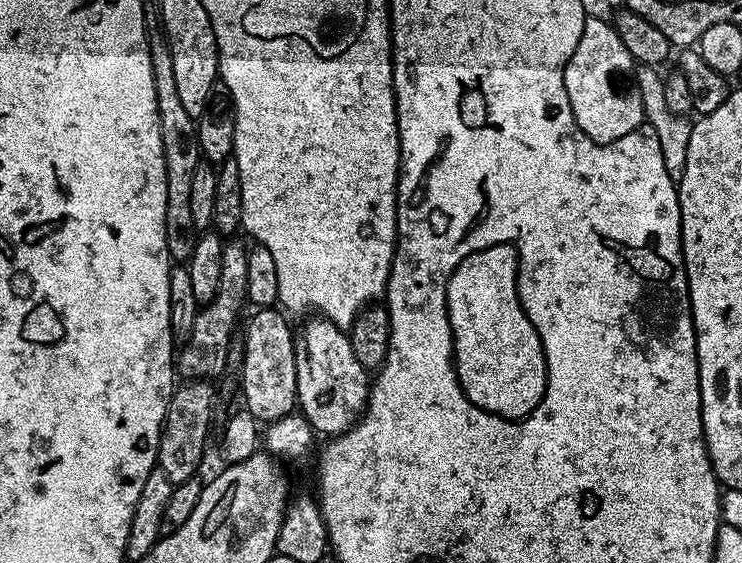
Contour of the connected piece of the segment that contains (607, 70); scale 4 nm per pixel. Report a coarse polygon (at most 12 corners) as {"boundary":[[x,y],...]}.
{"boundary":[[585,16],[564,67],[578,126],[616,146],[645,123],[616,76],[632,55],[615,23]]}

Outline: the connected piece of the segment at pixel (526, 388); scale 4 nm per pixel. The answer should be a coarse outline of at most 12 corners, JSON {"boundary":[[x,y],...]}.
{"boundary":[[515,243],[467,256],[446,290],[460,389],[529,416],[548,367]]}

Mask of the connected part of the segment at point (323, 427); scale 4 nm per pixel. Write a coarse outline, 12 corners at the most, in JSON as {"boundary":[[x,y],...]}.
{"boundary":[[308,318],[296,403],[313,433],[341,436],[368,407],[370,372],[348,333]]}

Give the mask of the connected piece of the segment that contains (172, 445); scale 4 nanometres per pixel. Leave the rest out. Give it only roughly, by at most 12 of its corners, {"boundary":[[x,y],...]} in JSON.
{"boundary":[[205,380],[173,391],[157,467],[172,485],[197,475],[212,420]]}

